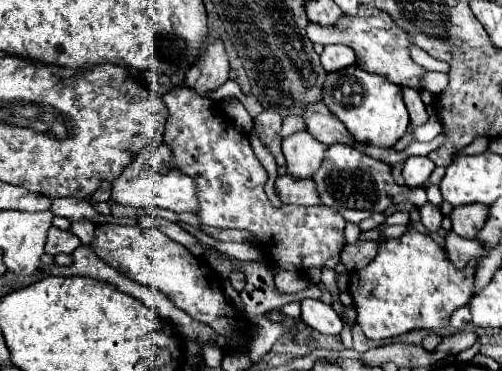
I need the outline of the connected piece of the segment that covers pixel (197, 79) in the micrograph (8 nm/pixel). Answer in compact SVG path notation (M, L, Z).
M215 41L207 47L207 51L203 53L203 59L197 65L189 67L189 71L185 73L183 85L195 91L197 95L207 97L215 89L219 89L227 79L229 79L227 53L223 43Z

